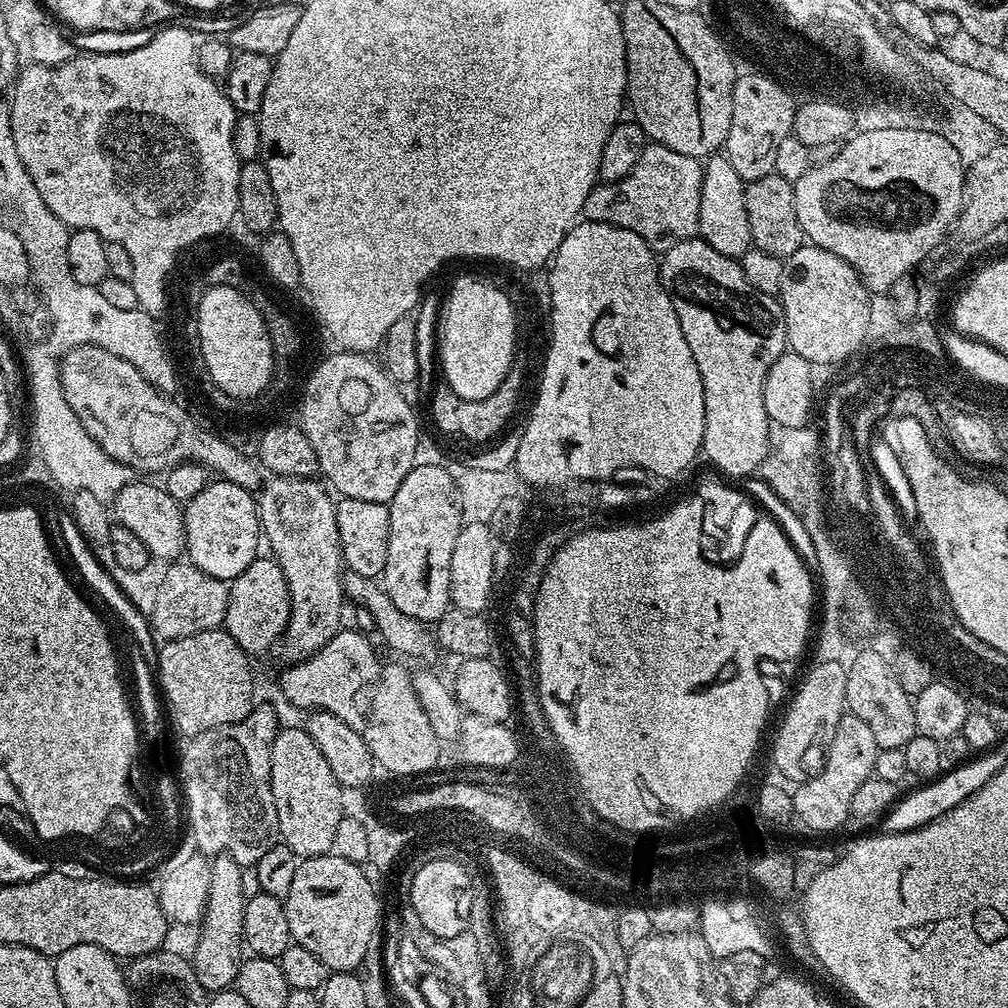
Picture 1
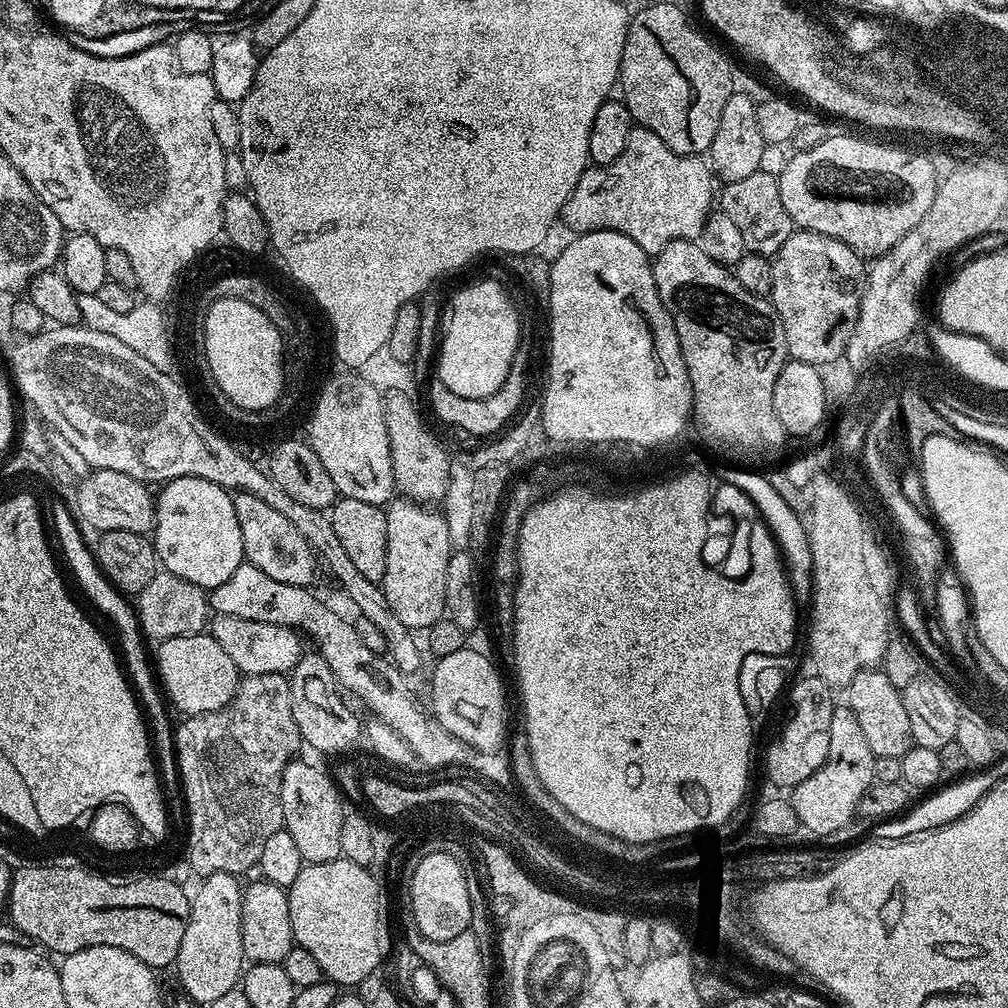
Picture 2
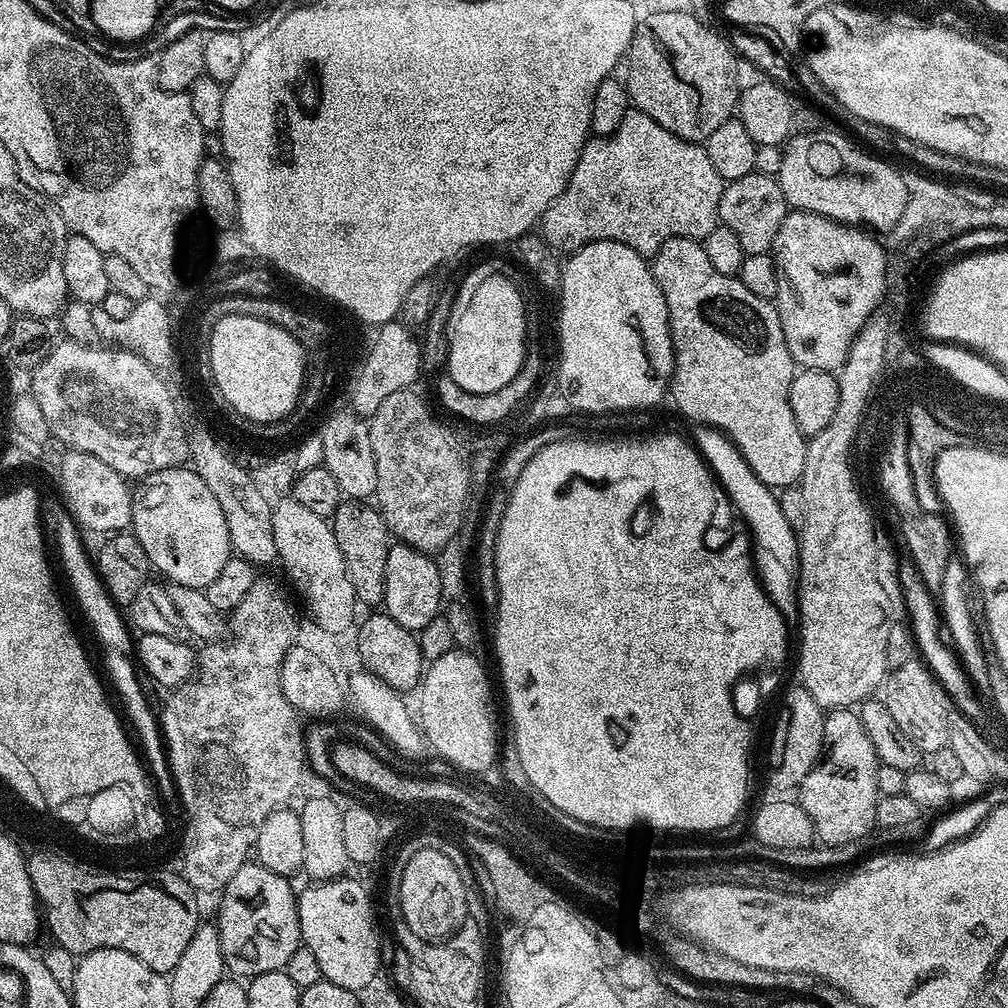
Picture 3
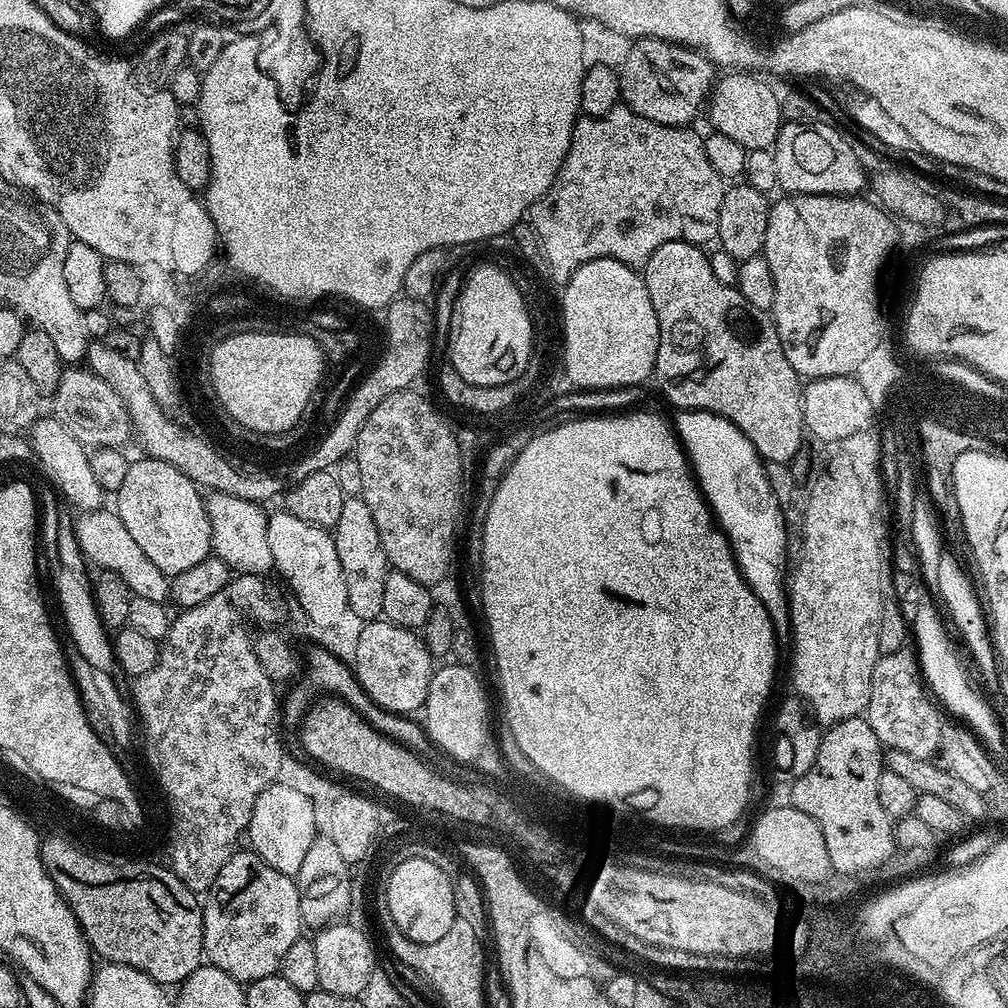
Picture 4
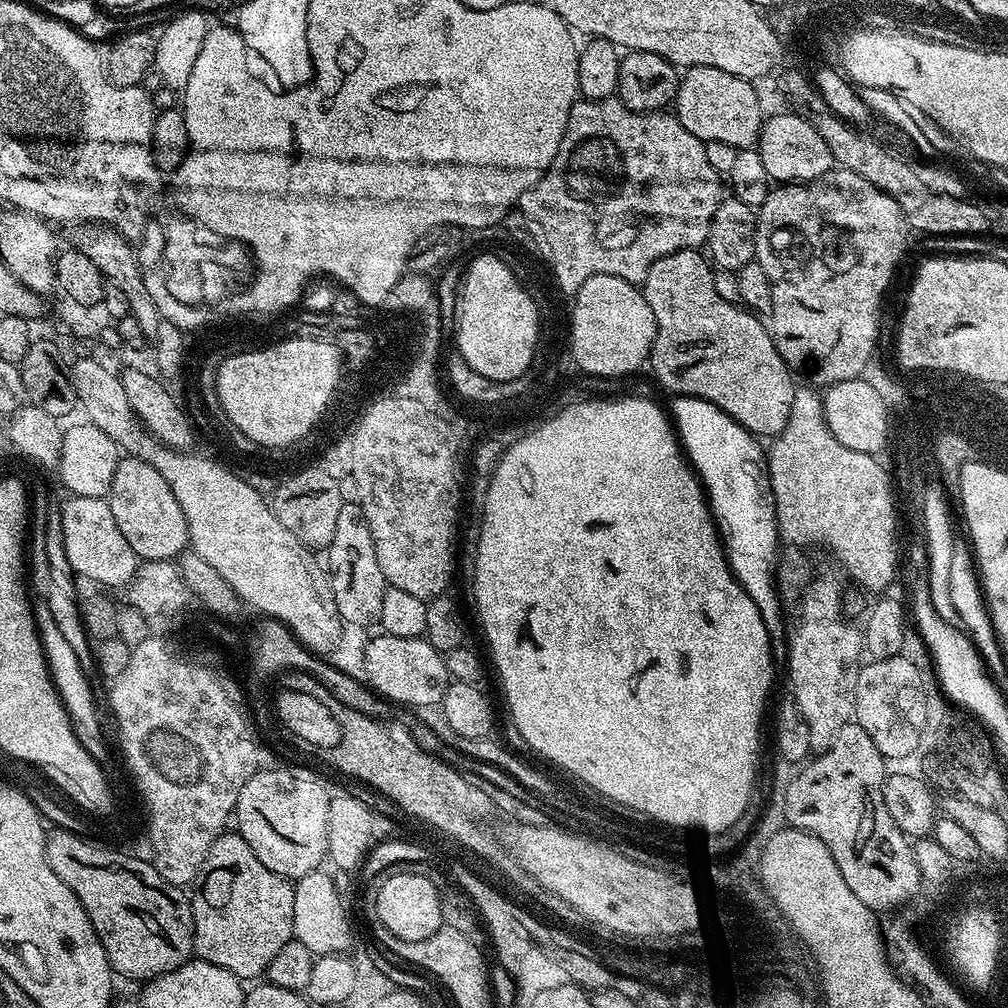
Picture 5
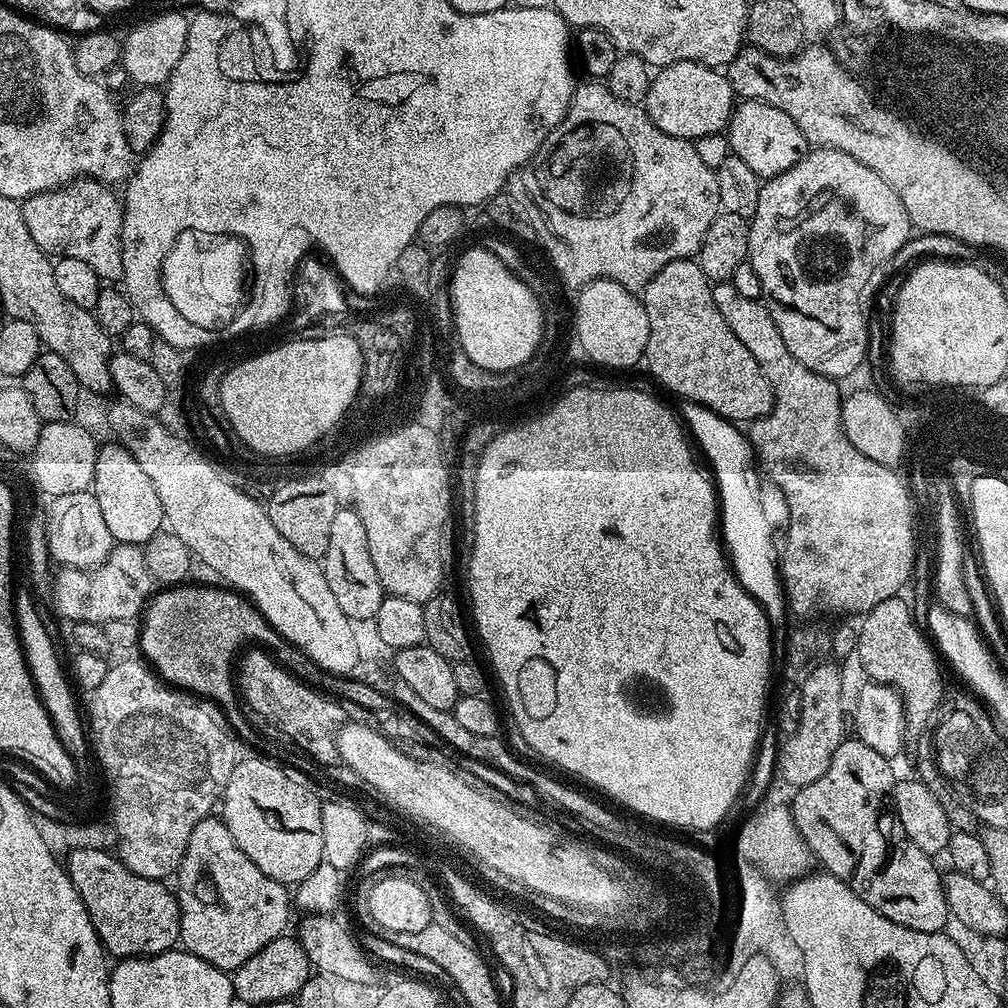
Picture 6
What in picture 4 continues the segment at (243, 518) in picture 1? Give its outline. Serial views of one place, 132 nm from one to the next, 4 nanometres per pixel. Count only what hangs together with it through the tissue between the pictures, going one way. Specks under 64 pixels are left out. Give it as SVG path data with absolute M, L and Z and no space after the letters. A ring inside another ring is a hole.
M151 458L133 459L126 470L126 478L122 486L114 493L116 505L114 511L122 518L122 526L130 530L134 542L145 552L146 558L158 566L164 575L171 578L182 570L190 570L190 566L198 566L198 562L208 559L212 552L212 527L208 517L208 506L201 489L182 470L170 466L170 462L162 462Z

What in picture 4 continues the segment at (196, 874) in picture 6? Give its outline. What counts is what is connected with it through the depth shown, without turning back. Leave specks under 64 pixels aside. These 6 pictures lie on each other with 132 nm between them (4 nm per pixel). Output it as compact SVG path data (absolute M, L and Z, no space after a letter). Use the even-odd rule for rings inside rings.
M251 850L233 851L232 857L218 870L218 878L208 887L204 909L204 954L213 968L230 974L242 985L253 984L258 978L274 976L280 972L280 964L286 958L286 950L301 939L302 925L298 890L293 877L274 870L266 861Z

